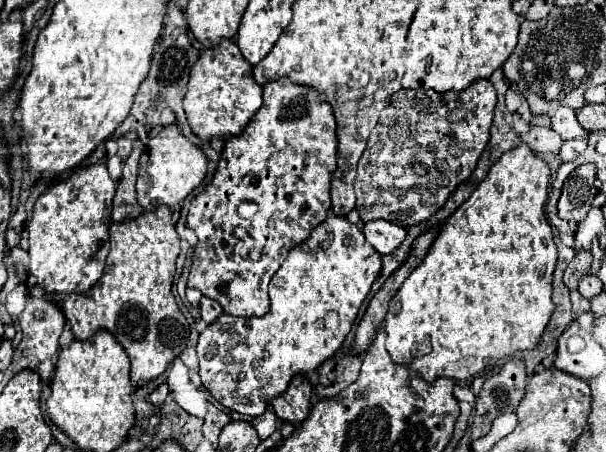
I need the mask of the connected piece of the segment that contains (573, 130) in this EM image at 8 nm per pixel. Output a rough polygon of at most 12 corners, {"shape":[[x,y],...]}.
{"shape":[[557,109],[553,129],[563,141],[585,139],[573,109]]}

